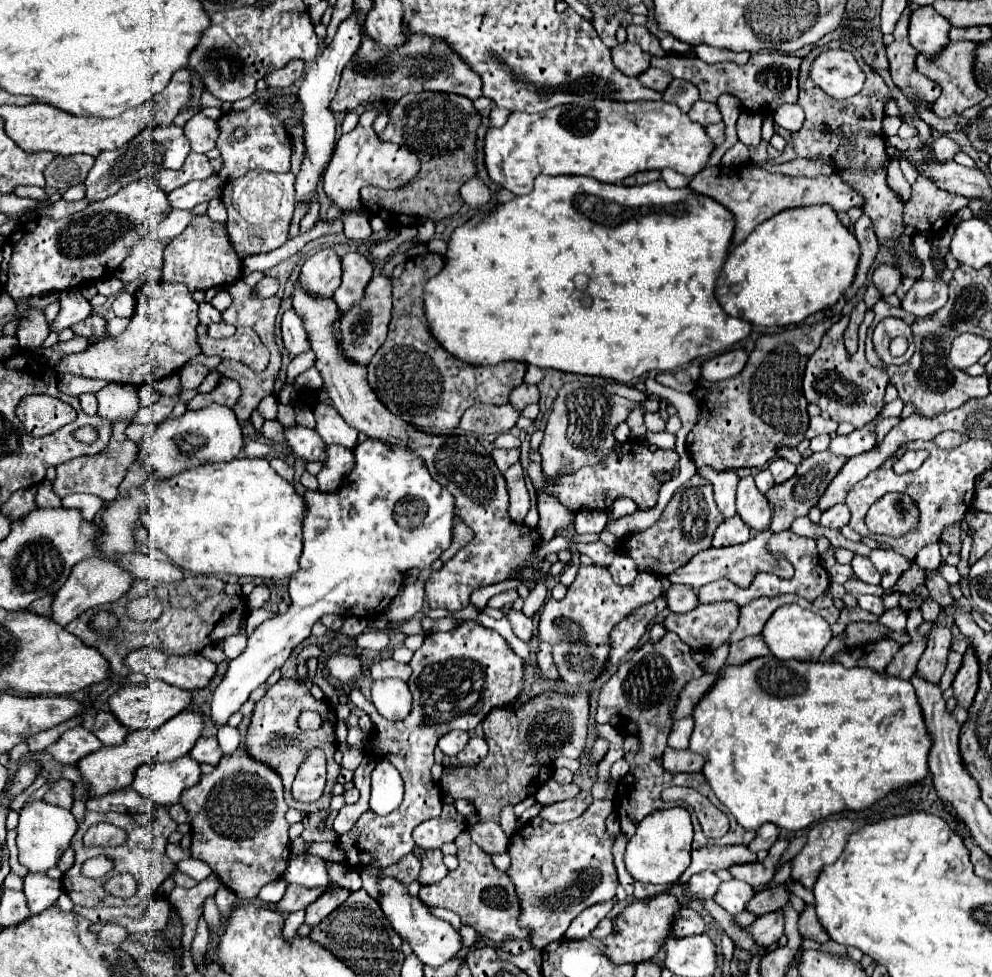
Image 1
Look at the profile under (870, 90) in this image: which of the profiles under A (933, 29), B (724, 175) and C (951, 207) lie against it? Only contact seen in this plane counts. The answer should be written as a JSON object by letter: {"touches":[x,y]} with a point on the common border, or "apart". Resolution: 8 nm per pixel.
{"A":"apart","B":{"touches":[850,186]},"C":{"touches":[902,215]}}

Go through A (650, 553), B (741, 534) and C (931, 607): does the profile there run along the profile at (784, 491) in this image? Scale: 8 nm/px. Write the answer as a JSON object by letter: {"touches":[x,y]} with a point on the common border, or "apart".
{"A":"apart","B":"apart","C":"apart"}

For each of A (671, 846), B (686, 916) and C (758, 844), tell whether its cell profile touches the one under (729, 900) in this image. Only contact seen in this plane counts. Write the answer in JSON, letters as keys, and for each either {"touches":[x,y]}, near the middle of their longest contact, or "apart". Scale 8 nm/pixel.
{"A":"apart","B":"apart","C":"apart"}

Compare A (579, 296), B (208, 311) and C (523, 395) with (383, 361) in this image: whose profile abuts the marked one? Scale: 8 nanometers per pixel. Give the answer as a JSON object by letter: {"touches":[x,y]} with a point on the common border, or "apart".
{"A":{"touches":[438,338]},"B":"apart","C":{"touches":[513,389]}}

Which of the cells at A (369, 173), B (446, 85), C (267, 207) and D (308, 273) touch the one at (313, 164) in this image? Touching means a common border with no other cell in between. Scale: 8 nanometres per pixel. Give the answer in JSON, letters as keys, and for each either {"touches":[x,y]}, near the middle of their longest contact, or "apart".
{"A":{"touches":[331,154]},"B":{"touches":[341,74]},"C":{"touches":[294,191]},"D":"apart"}

